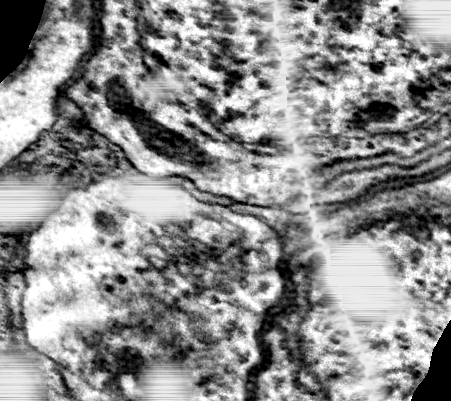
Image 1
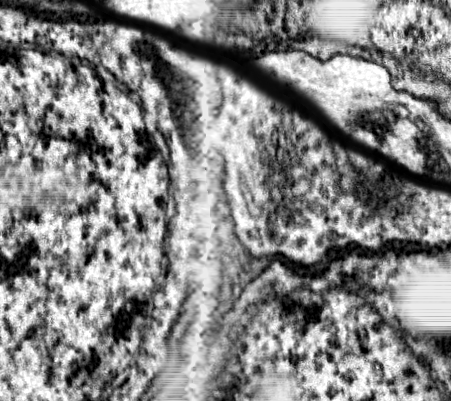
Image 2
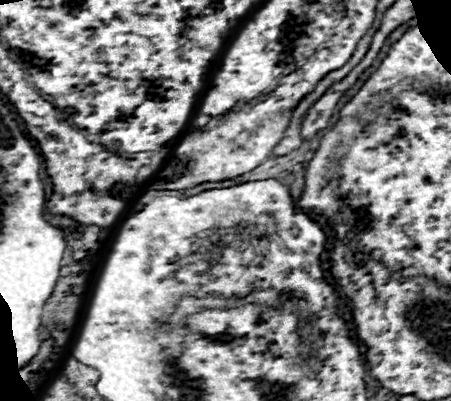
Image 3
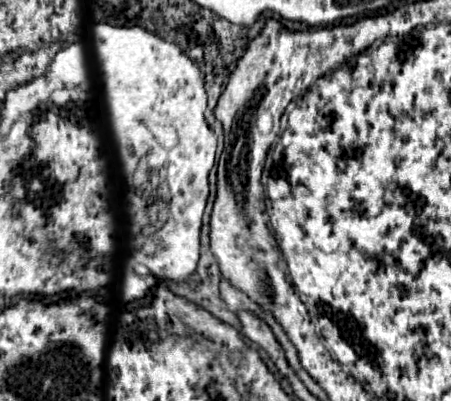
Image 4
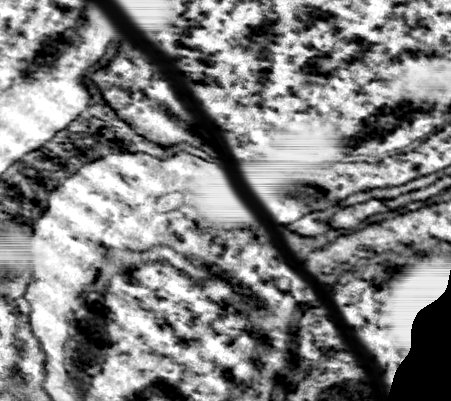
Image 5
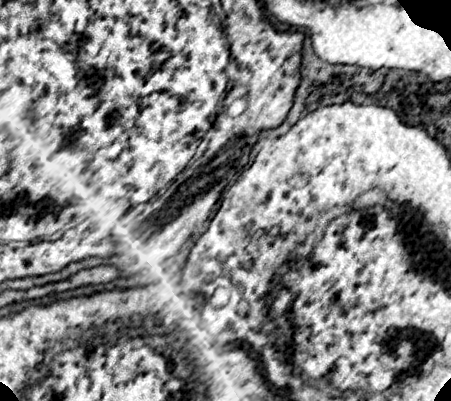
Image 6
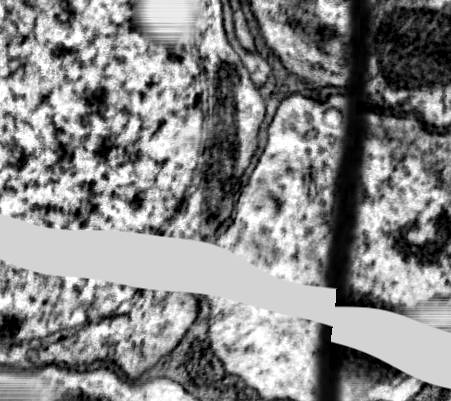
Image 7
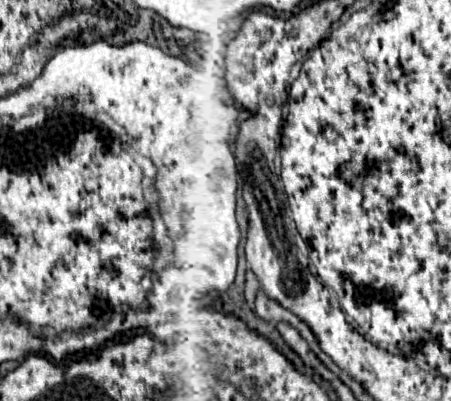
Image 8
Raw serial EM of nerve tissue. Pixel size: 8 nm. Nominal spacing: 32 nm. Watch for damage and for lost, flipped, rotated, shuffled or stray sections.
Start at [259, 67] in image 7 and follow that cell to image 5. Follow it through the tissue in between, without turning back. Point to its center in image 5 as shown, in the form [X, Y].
[313, 223]

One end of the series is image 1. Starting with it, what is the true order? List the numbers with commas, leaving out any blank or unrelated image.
1, 2, 3, 4, 5, 6, 7, 8

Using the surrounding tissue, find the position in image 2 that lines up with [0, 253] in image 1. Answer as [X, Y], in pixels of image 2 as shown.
[294, 28]

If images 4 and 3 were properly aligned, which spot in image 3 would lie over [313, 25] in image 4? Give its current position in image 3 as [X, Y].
[41, 162]

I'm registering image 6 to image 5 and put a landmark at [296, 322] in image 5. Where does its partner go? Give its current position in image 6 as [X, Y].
[250, 348]

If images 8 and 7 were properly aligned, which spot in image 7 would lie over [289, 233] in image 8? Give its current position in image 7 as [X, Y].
[214, 116]

